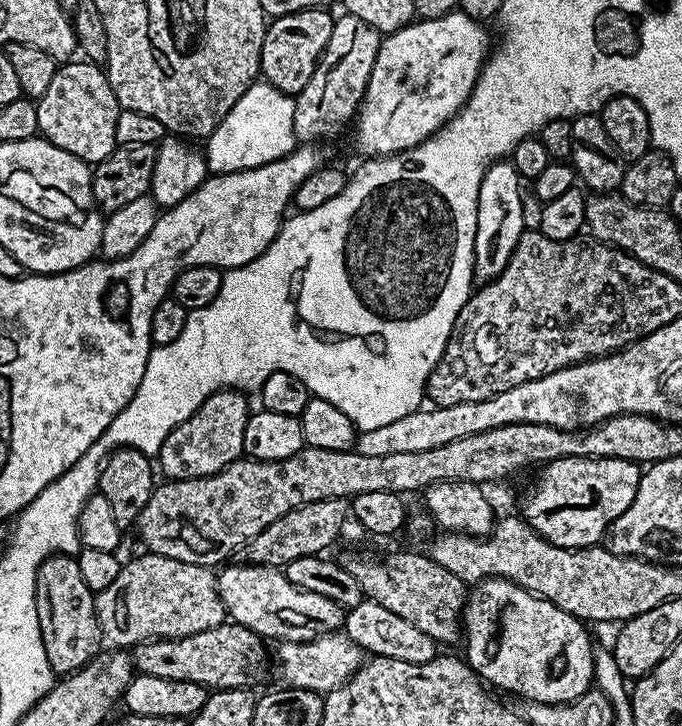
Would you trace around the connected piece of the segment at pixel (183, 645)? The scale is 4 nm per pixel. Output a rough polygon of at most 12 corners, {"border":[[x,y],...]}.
{"border":[[225,622],[131,649],[141,676],[248,688],[265,641]]}

